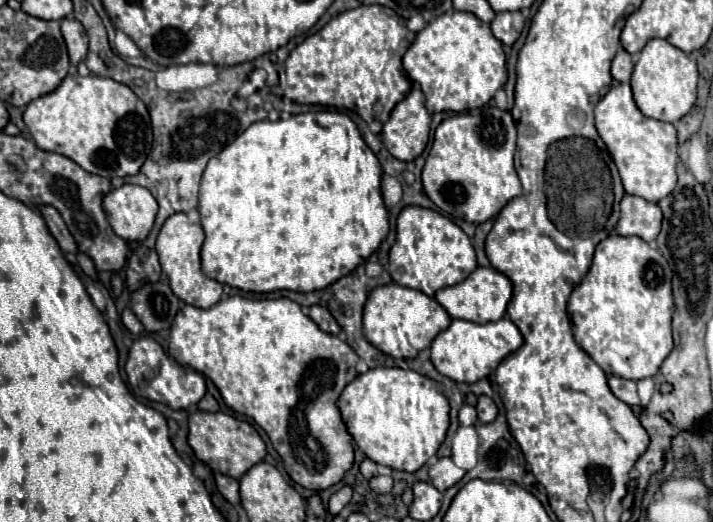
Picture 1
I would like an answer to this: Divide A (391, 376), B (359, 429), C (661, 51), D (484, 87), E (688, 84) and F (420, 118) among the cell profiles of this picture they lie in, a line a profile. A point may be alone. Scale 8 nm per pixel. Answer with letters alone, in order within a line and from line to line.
A B
C E
D
F

